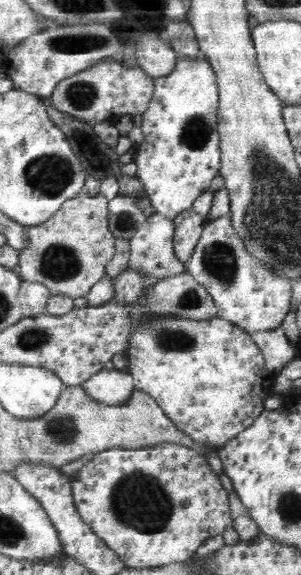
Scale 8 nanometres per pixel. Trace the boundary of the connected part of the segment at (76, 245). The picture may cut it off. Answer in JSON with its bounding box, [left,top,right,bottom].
[18,190,115,298]

